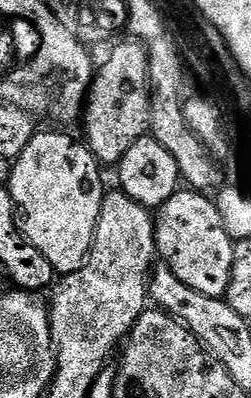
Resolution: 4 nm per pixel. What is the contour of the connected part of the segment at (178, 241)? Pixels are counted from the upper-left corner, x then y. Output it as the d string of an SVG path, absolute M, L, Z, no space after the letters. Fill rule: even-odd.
M180 188L178 193L174 193L164 205L160 205L155 218L155 247L158 256L161 258L162 264L169 267L169 271L173 271L173 275L177 275L177 279L181 279L181 283L185 283L185 287L193 287L193 291L201 291L201 295L209 295L210 297L226 298L227 288L231 282L233 275L233 263L235 262L235 243L234 239L229 235L229 231L225 231L225 223L221 223L221 215L217 211L214 200L208 194L192 191L190 188Z

